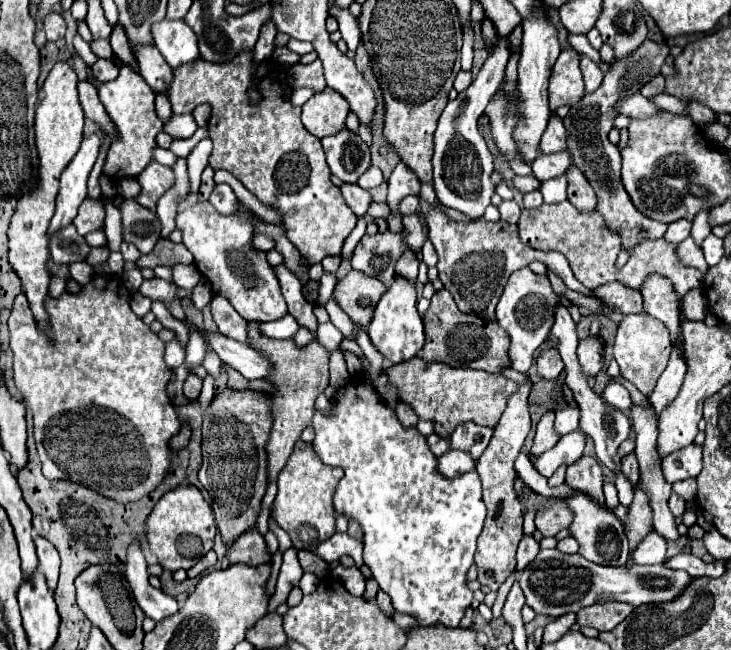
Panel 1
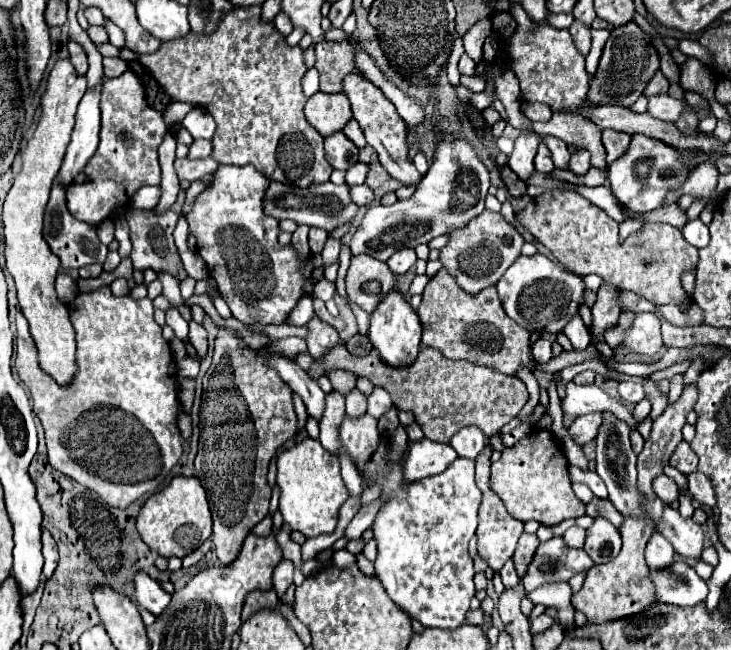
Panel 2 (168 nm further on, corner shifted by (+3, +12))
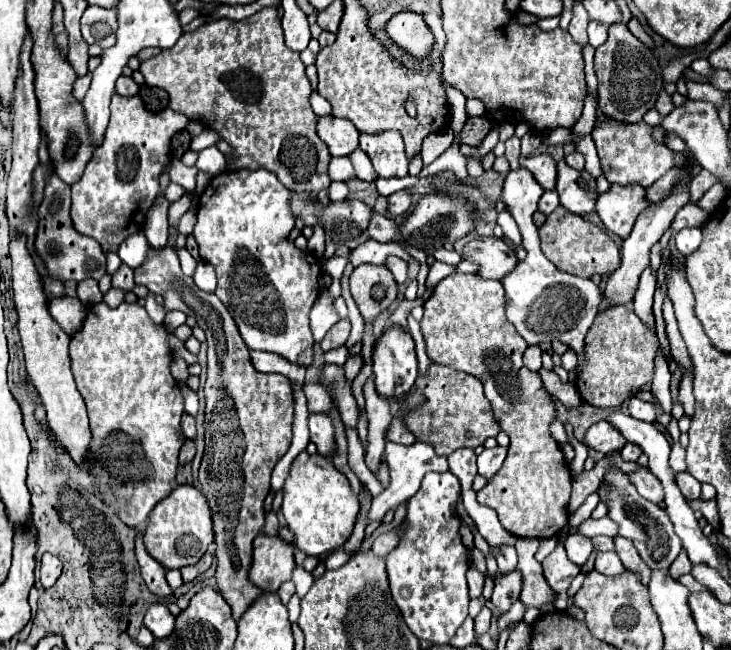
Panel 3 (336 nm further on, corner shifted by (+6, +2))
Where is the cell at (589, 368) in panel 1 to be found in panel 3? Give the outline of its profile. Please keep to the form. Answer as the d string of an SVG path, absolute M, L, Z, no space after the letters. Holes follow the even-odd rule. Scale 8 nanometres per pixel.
M684 184L684 186L674 188L674 192L672 192L664 202L652 204L648 210L644 210L644 212L638 216L638 220L636 220L636 224L634 224L630 236L628 236L628 238L624 240L624 244L622 244L622 266L620 266L620 268L616 270L616 274L612 274L612 276L608 278L608 282L606 282L604 298L610 300L610 306L622 306L622 304L632 302L632 298L634 298L634 294L636 294L636 290L638 290L640 276L642 276L642 272L650 266L650 260L648 260L650 248L662 238L662 234L664 234L664 230L670 226L674 214L676 214L686 202L688 202L688 186Z

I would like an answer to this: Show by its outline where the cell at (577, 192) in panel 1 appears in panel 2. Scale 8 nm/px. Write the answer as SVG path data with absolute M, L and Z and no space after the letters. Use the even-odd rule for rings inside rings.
M579 148L579 150L571 156L569 170L571 170L573 174L577 174L577 176L583 176L583 174L587 174L589 166L591 166L591 164L589 164L589 152L583 150L583 148Z

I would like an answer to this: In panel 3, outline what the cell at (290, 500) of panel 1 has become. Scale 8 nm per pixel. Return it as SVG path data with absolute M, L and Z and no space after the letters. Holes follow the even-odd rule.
M300 452L296 456L296 462L292 462L292 470L288 472L288 478L284 482L284 502L282 502L282 514L286 518L286 524L296 536L294 546L298 546L308 556L322 556L340 548L352 534L358 510L360 510L360 504L358 504L358 498L352 496L350 492L348 478L340 470L336 470L332 460L320 458L320 454L310 456L306 452Z

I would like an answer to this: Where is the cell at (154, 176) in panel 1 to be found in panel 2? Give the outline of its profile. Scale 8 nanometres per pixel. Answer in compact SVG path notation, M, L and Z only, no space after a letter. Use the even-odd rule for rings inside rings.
M177 158L175 160L175 170L179 180L199 180L205 174L213 174L219 168L219 164L213 158L203 158L203 160L189 160L189 158Z

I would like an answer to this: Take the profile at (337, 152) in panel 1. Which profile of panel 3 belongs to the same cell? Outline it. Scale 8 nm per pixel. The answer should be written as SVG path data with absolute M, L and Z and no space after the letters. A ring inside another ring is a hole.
M330 158L330 164L328 164L328 174L330 174L330 180L350 180L354 178L354 168L350 164L350 158Z

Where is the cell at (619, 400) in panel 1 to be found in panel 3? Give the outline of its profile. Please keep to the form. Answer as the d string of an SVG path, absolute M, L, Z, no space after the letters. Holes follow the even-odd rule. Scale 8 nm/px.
M630 398L626 404L628 404L628 412L632 418L644 420L644 422L654 422L656 414L654 414L654 408L650 402L644 402L640 398Z

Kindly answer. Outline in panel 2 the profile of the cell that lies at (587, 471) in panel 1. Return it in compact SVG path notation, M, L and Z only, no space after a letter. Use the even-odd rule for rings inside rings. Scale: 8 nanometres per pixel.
M593 498L591 504L587 504L587 516L601 516L605 520L609 520L617 530L621 528L623 524L623 516L619 516L619 512L615 512L615 508L611 508L611 504L607 500L599 500L599 498Z

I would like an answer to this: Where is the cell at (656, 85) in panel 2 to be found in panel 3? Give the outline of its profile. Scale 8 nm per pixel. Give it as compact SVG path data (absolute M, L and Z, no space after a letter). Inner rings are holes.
M662 90L660 94L658 94L658 98L656 98L656 104L654 104L654 108L660 112L660 114L670 114L672 112L672 108L674 108L674 104L672 104L672 100L670 100L670 96L666 94L666 90Z

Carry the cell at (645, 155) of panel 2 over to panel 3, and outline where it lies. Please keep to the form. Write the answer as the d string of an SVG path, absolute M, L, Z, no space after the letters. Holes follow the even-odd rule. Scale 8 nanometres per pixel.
M610 184L610 190L598 196L596 212L610 232L618 234L620 238L626 238L638 214L644 212L650 204L652 202L646 198L646 188L642 188L640 184L632 186Z

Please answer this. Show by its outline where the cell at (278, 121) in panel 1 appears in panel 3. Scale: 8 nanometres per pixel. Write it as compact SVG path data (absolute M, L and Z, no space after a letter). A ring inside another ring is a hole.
M262 8L260 12L252 14L250 18L244 18L244 20L230 20L230 18L218 18L218 20L212 20L204 26L200 26L198 30L194 32L188 32L188 34L182 34L180 40L172 46L172 48L166 48L162 50L156 58L150 58L150 60L144 60L140 62L140 72L146 80L148 86L156 86L156 88L162 88L168 92L170 96L170 108L174 112L180 112L188 118L194 118L198 122L202 122L206 128L212 128L216 134L222 136L224 142L230 144L232 148L232 156L226 156L226 170L228 172L236 172L236 170L242 170L242 168L248 168L248 170L268 170L272 174L278 176L278 180L290 190L290 192L320 192L320 190L326 190L330 186L330 178L328 178L328 160L330 160L330 152L326 148L326 144L318 138L316 134L316 114L312 112L310 108L310 102L308 102L308 96L312 92L310 88L310 82L304 74L304 64L300 60L300 54L298 52L292 52L290 48L286 48L284 44L284 32L282 32L282 26L280 26L280 18L278 18L278 10L276 8Z

